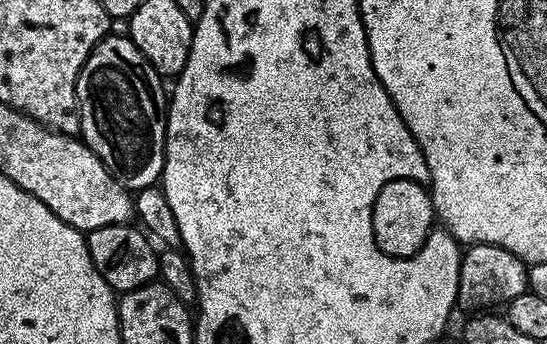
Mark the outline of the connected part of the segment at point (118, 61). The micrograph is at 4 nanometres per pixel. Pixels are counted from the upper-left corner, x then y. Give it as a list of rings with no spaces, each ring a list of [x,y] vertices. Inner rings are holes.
[[[105,34],[104,38],[88,54],[76,82],[76,106],[80,108],[80,135],[82,136],[82,142],[100,158],[102,165],[114,176],[116,182],[129,192],[135,193],[147,187],[157,186],[161,182],[164,173],[164,138],[168,132],[168,105],[170,99],[166,94],[166,87],[164,91],[165,80],[153,69],[150,61],[146,61],[146,57],[142,57],[142,53],[132,44],[131,39],[123,34],[120,34],[121,36],[112,34]]]

